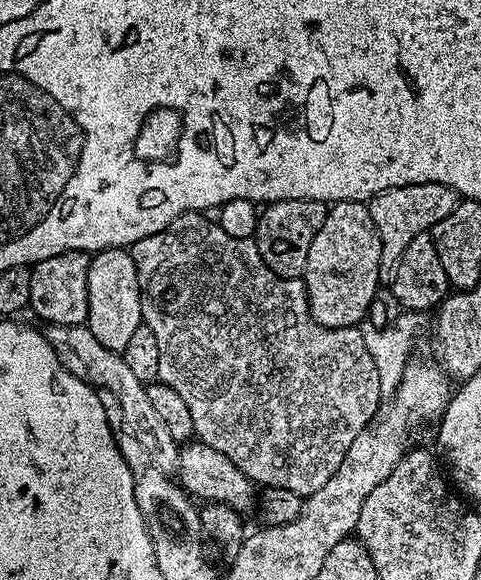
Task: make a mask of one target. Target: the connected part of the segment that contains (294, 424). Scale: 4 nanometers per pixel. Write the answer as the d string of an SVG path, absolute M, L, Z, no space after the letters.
M199 211L182 213L172 223L169 223L164 231L159 231L155 235L149 235L145 239L138 240L137 243L130 246L129 252L131 258L134 260L134 266L137 267L137 287L141 291L141 315L143 316L143 324L147 325L153 331L154 337L157 338L157 351L161 354L157 358L158 380L162 384L173 387L173 391L177 391L177 395L181 395L183 402L189 403L189 411L193 415L193 427L195 428L198 440L204 441L209 447L213 447L213 451L221 451L221 455L225 455L225 459L233 462L246 477L254 479L260 486L288 489L300 495L317 491L317 487L321 487L321 483L325 483L325 479L329 479L329 475L333 475L333 471L337 471L341 459L345 459L345 451L349 451L350 445L353 444L353 439L357 439L357 435L361 435L364 427L371 424L371 418L379 410L381 404L377 367L373 367L373 355L369 355L369 347L365 347L365 339L363 338L362 332L355 327L349 329L326 329L325 327L321 327L311 319L310 313L307 312L307 290L303 288L303 283L300 278L278 277L268 267L265 261L261 259L261 253L257 249L254 238L234 238L233 235L228 235L225 231L222 231L219 224L206 220Z

